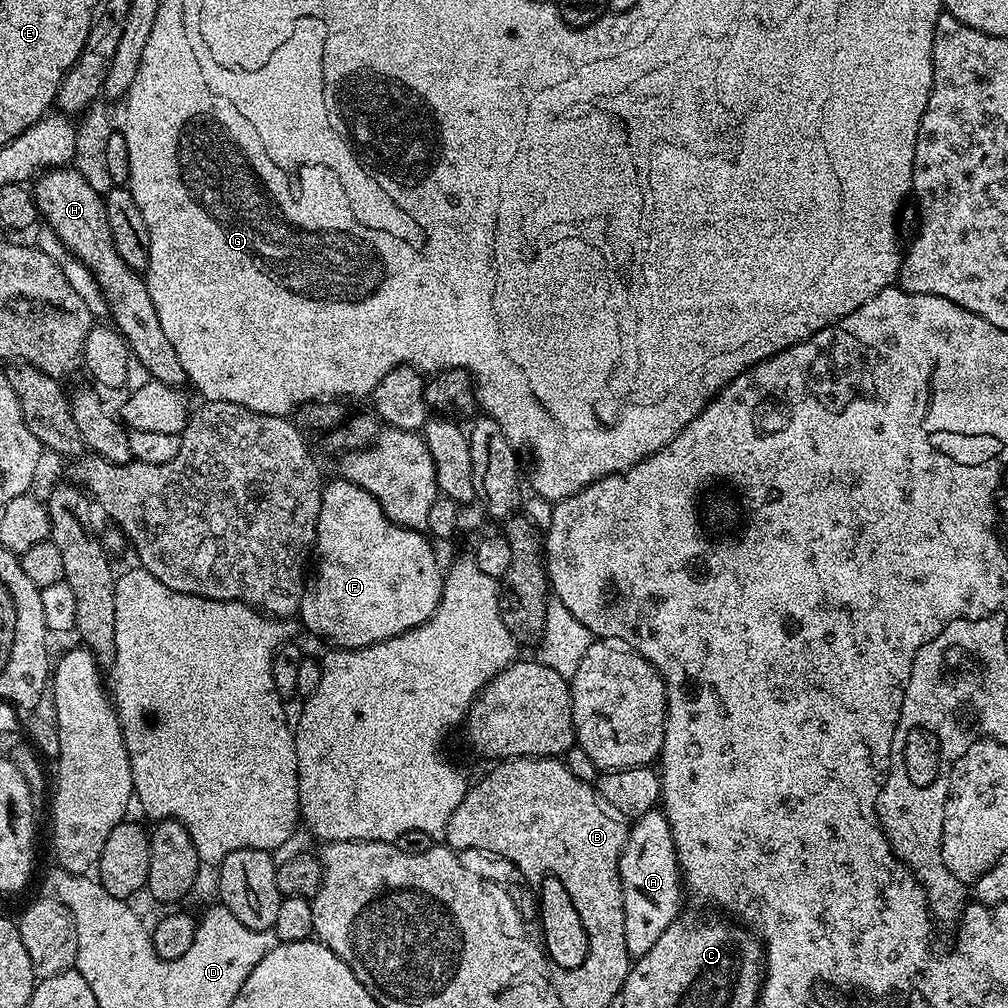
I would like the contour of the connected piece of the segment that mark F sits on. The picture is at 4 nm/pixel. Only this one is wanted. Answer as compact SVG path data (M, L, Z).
M337 478L329 484L327 481L320 490L314 545L316 573L313 576L311 573L304 585L299 623L303 627L305 624L318 639L325 640L333 649L365 648L422 626L422 622L429 620L434 610L438 610L444 589L444 572L436 561L431 543L433 541L424 532L415 532L387 520L374 496L352 480Z

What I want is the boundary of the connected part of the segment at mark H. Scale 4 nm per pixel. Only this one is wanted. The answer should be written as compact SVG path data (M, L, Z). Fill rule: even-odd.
M75 167L49 168L41 172L34 181L36 211L39 219L64 244L67 252L71 252L80 260L99 284L104 300L108 303L108 316L117 332L128 344L131 359L136 360L148 371L151 379L162 382L171 388L180 388L188 384L186 370L182 370L182 362L178 354L174 354L174 346L170 338L162 331L162 322L158 322L158 310L154 310L154 302L150 298L147 281L132 268L126 266L114 248L110 237L109 222L106 221L104 202L101 193L96 192L91 184Z

